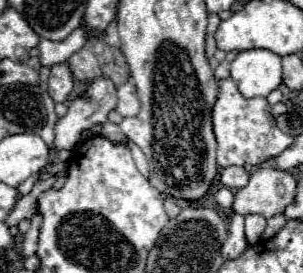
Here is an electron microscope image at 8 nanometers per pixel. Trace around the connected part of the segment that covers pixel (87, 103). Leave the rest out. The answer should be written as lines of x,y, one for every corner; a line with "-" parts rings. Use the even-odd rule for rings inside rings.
95,77
83,91
83,95
77,95
71,105
69,105
69,111
63,119
57,121
55,125
55,145
57,149
77,149
77,145
81,143
81,133
85,129
91,129
95,125
101,125
101,133
111,139
113,143
127,143
127,137
123,135
123,131
115,125
115,123
109,123
107,119
107,113
113,111
117,105
117,87
115,83
109,79
109,77

